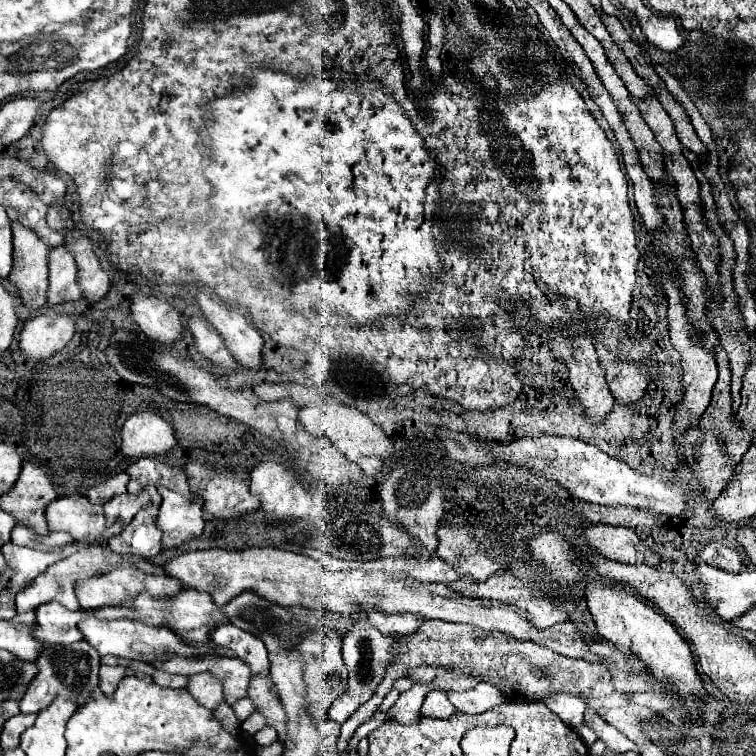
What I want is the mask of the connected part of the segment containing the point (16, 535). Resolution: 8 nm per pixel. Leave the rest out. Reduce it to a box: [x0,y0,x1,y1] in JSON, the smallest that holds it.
[11,524,35,546]

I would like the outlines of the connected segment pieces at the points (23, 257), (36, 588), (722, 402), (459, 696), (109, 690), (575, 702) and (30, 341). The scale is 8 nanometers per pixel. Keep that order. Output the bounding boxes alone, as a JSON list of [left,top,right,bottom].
[[7,224,47,310],[15,546,167,614],[699,346,749,464],[447,682,503,714],[99,666,125,696],[543,694,587,728],[19,312,73,362]]

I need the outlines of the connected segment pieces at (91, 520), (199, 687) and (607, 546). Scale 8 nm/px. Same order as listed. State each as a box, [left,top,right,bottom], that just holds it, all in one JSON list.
[[45,496,121,544],[185,672,223,710],[581,524,661,568]]

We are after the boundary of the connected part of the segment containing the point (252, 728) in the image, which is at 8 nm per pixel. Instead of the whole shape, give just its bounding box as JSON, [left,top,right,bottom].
[241,712,265,734]

